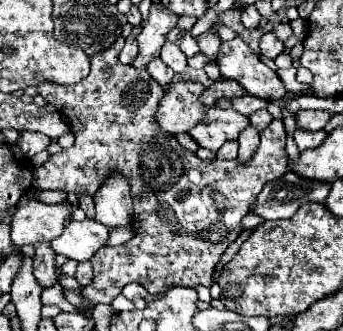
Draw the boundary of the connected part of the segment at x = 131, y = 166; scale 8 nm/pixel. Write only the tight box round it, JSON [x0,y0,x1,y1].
[32,36,288,304]

